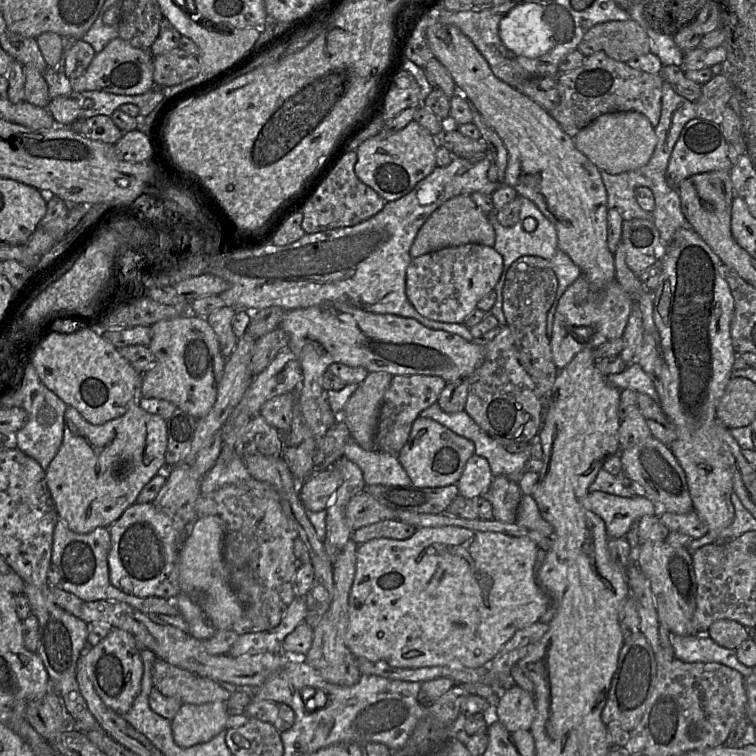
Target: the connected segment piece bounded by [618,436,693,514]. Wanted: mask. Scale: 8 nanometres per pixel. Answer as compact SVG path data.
M650 436L618 454L622 473L643 486L645 497L657 506L659 512L684 514L693 510L685 472L668 446Z

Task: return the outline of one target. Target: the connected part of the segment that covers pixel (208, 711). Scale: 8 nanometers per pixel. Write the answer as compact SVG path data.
M226 702L183 704L171 721L172 735L180 747L191 747L209 741L225 728L241 727L248 719L245 714L230 715Z

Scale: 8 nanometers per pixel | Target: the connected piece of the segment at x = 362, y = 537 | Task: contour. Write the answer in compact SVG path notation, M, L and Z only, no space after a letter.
M381 520L353 531L352 539L361 545L377 538L406 540L413 536L416 528L398 520Z

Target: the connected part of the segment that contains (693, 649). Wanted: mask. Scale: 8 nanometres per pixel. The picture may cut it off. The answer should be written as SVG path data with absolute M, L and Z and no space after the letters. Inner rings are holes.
M708 634L691 636L671 635L671 646L677 659L687 662L715 662L735 669L745 678L753 668L743 665L737 658L736 650L718 645Z

